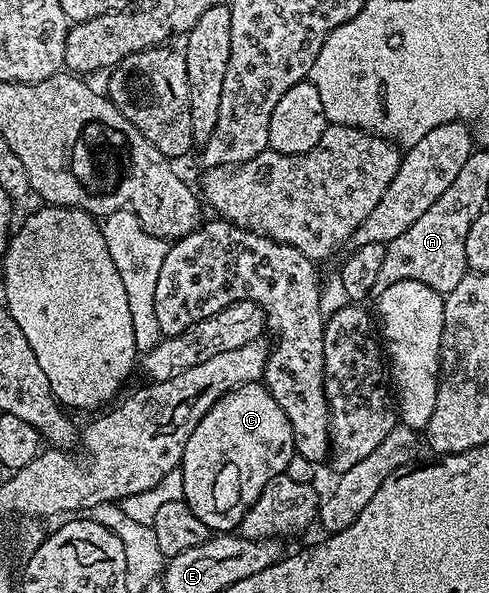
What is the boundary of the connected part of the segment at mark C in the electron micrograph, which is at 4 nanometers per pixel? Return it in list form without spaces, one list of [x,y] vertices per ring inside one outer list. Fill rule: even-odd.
[[[260,382],[258,384],[246,384],[233,391],[225,393],[219,401],[214,404],[197,422],[193,434],[189,434],[189,442],[185,442],[185,454],[181,471],[183,473],[183,499],[205,522],[205,526],[215,534],[231,534],[238,529],[241,518],[257,502],[261,490],[273,482],[273,478],[284,475],[289,460],[295,455],[295,439],[293,438],[293,426],[277,406],[277,398],[269,394],[267,385]]]

